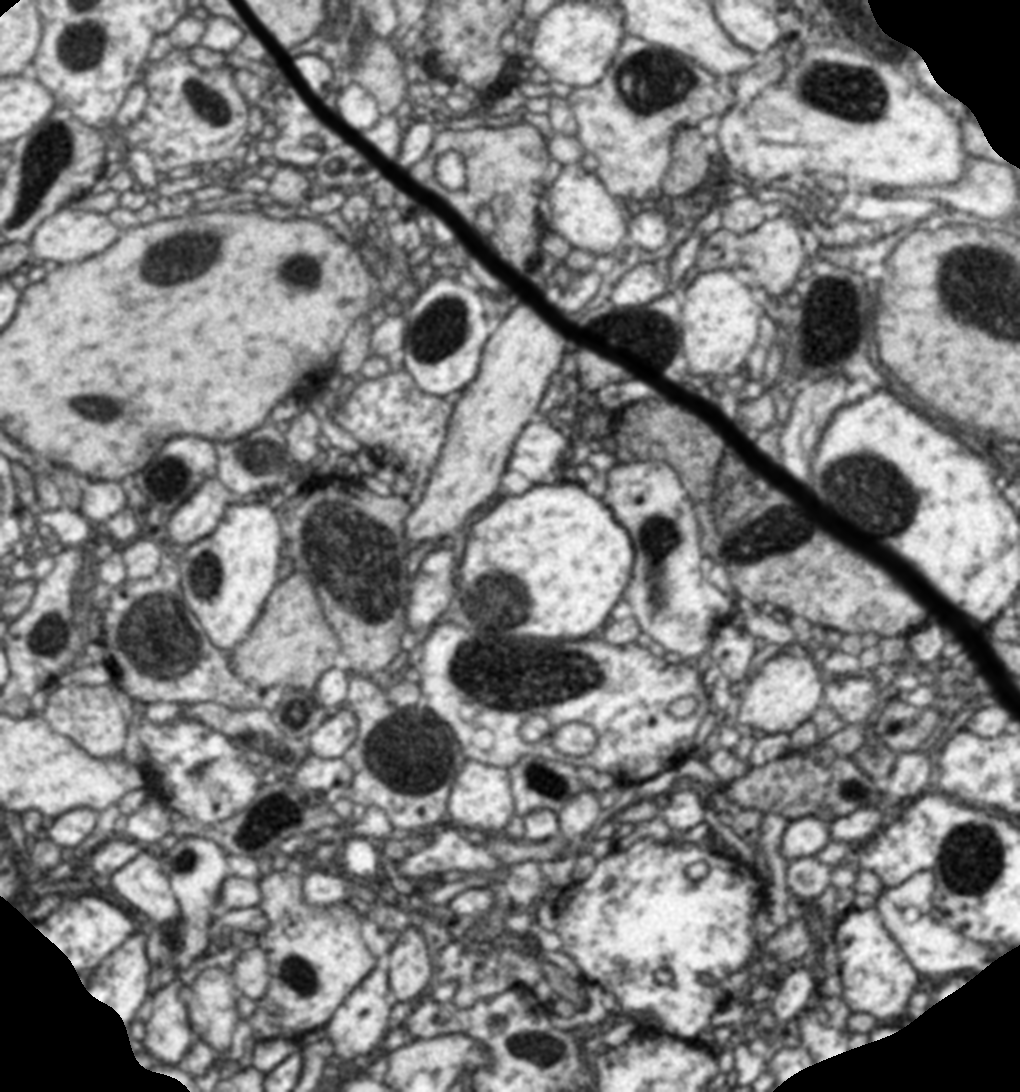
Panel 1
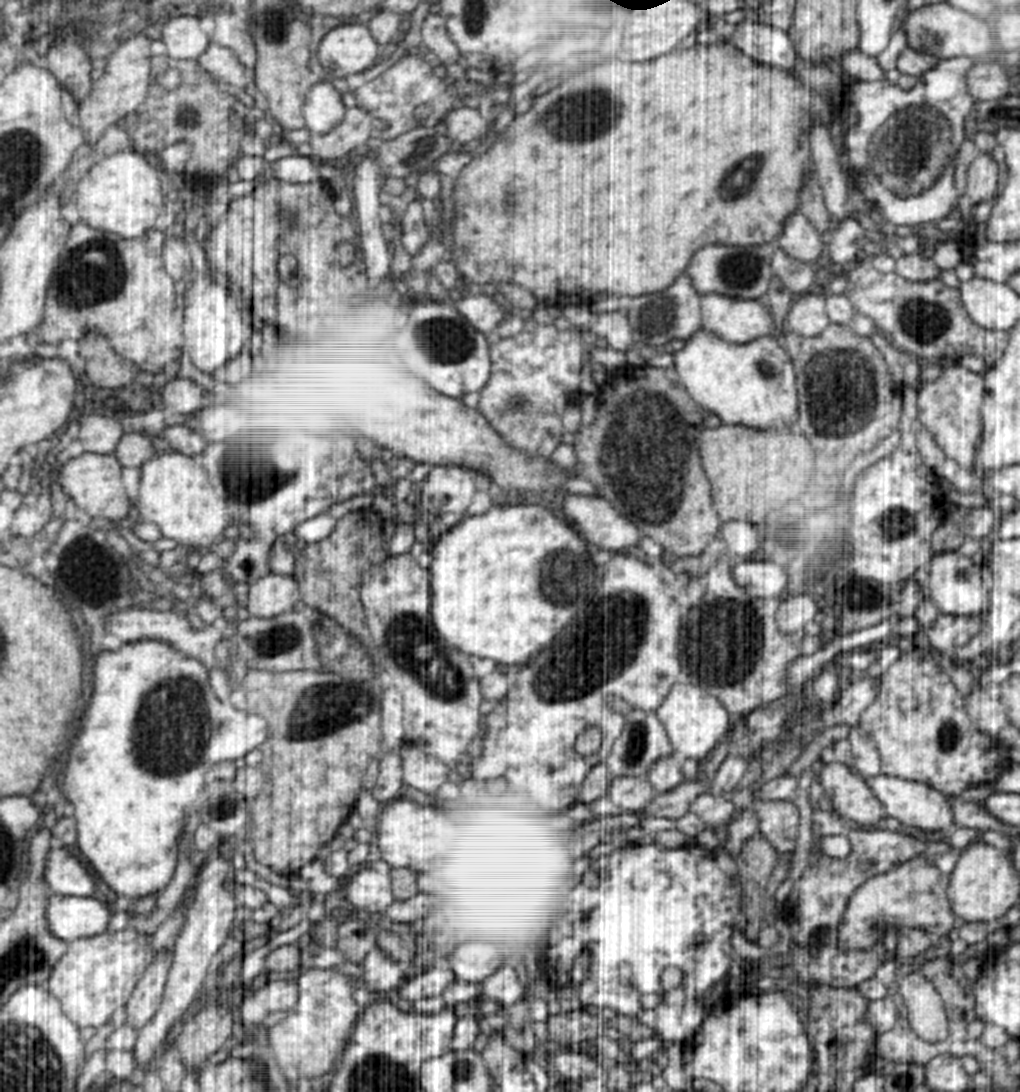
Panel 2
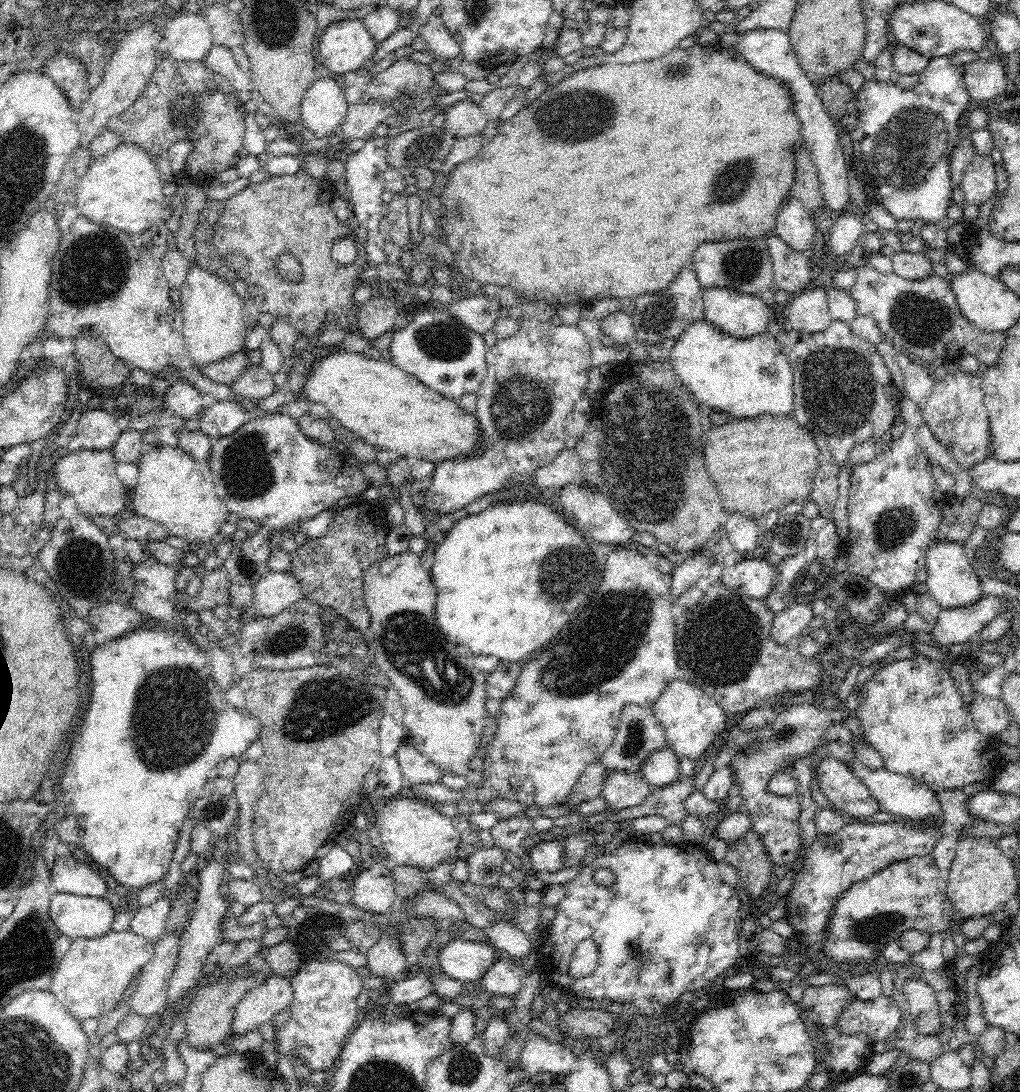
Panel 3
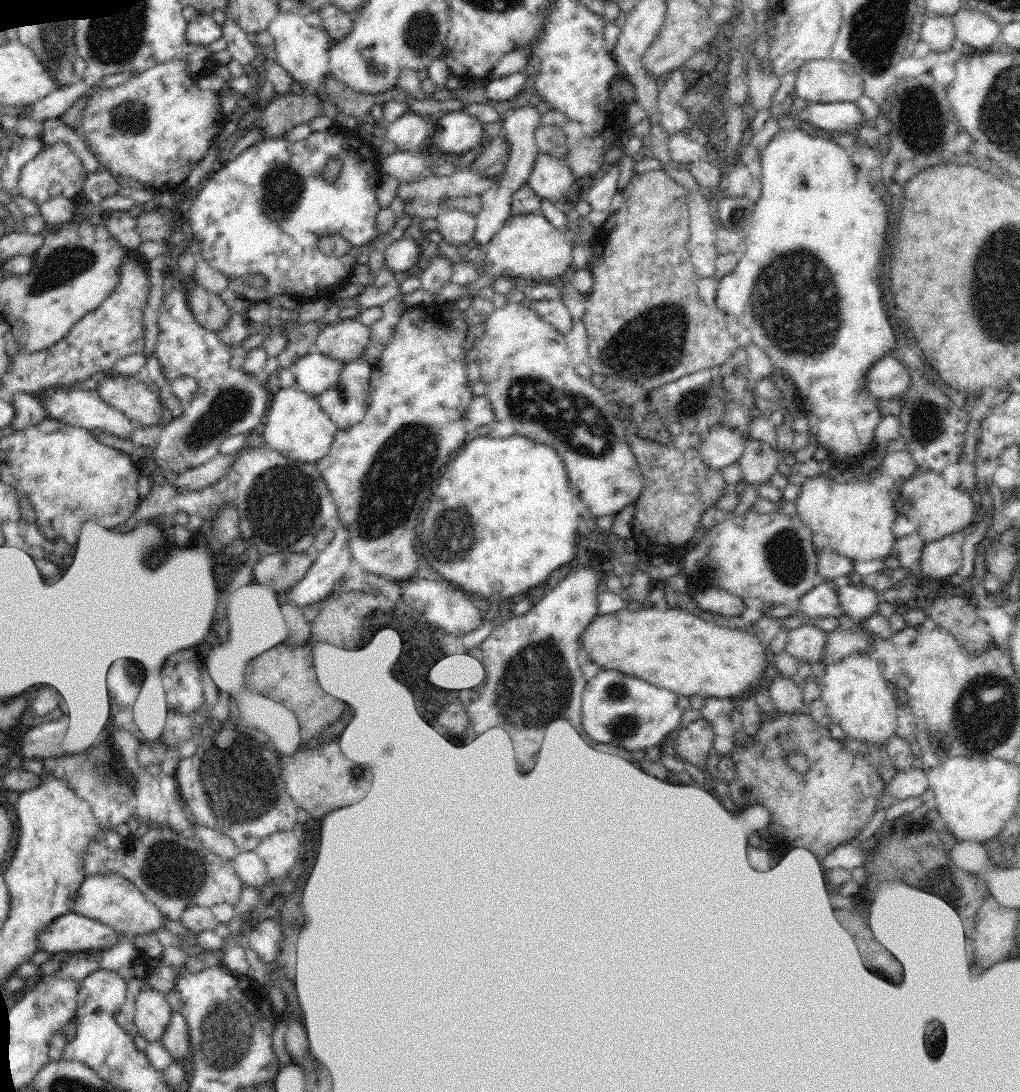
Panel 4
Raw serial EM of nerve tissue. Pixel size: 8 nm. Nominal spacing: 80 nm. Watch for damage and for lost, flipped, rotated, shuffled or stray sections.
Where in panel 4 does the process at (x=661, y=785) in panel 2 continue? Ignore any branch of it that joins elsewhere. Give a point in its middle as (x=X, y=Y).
(x=314, y=373)

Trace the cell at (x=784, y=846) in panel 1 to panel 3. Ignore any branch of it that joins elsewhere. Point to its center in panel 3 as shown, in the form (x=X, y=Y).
(x=466, y=961)

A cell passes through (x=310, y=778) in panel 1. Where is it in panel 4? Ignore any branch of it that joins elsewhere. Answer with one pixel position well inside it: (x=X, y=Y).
(x=225, y=527)

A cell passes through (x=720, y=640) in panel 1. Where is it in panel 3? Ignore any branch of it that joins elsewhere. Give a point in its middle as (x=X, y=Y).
(x=417, y=770)

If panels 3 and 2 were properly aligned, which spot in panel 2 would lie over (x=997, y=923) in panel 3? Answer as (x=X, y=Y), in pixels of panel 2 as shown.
(x=997, y=923)

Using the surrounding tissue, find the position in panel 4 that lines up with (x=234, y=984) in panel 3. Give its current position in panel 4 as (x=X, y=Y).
(x=666, y=52)

